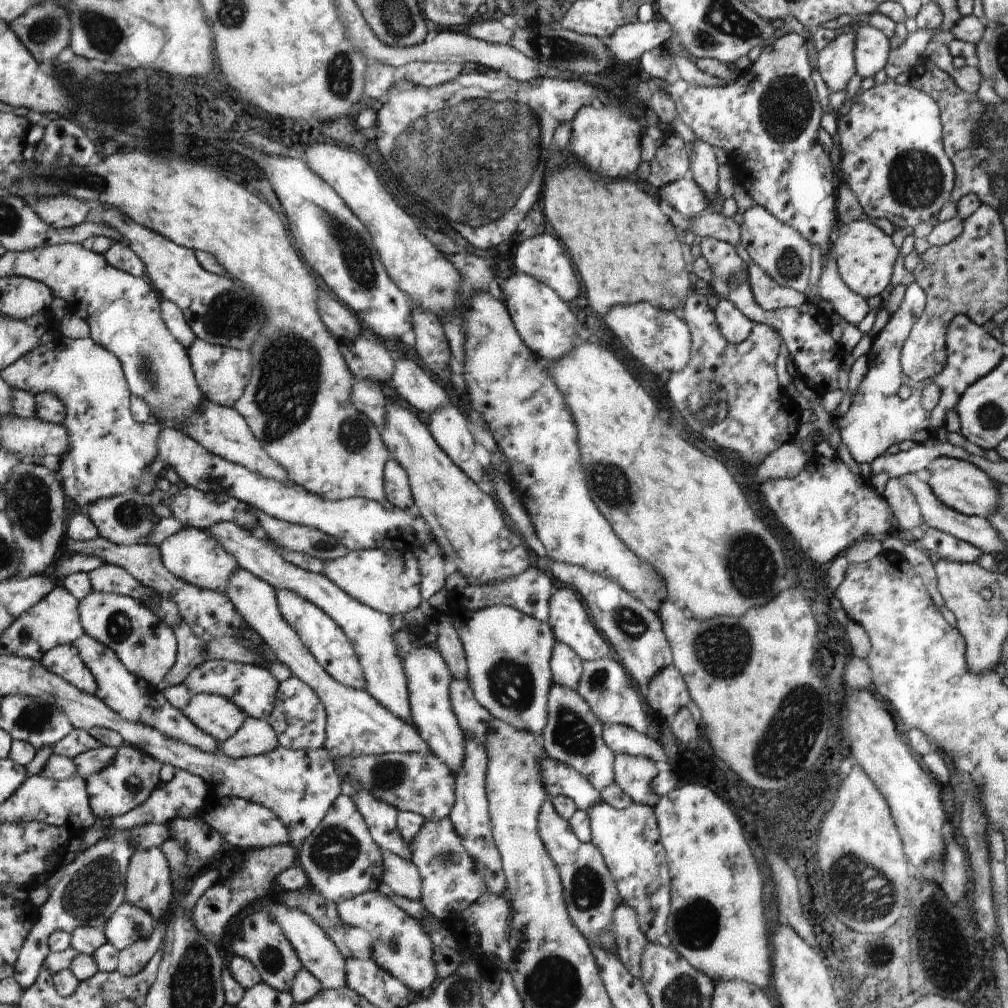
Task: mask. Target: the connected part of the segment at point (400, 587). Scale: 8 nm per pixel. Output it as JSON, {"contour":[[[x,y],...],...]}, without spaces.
{"contour":[[[396,547],[389,551],[382,549],[356,549],[346,556],[325,560],[323,573],[352,598],[358,599],[374,610],[394,617],[406,614],[422,604],[420,583],[422,580],[418,559],[412,550]]]}

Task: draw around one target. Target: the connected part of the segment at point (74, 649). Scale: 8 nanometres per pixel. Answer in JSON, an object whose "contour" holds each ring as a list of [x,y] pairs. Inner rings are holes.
{"contour":[[[73,644],[57,646],[45,654],[40,662],[44,668],[66,679],[72,686],[78,687],[86,694],[95,695],[98,692],[98,682],[91,670],[88,670],[77,646]]]}

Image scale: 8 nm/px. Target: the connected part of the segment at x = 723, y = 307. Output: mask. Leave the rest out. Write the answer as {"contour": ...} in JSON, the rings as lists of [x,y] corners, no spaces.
{"contour":[[[726,299],[718,301],[716,314],[719,329],[729,343],[744,342],[755,325],[732,302]]]}

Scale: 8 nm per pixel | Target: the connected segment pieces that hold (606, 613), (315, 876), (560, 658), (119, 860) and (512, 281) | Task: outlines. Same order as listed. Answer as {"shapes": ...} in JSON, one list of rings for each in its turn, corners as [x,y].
{"shapes":[[[[550,561],[549,567],[548,575],[552,579],[560,580],[565,587],[579,591],[584,602],[587,602],[588,610],[591,610],[596,626],[604,634],[604,638],[612,643],[617,660],[638,687],[644,688],[664,669],[671,668],[674,664],[674,652],[663,630],[664,623],[659,613],[648,608],[607,576],[594,574],[578,565],[556,561]]],[[[346,790],[342,791],[330,812],[298,848],[296,858],[308,877],[309,886],[337,905],[366,891],[378,891],[383,882],[381,848],[371,837],[354,799],[348,796]]],[[[556,641],[551,658],[554,684],[576,691],[583,671],[583,660],[563,642]]],[[[112,831],[85,850],[80,850],[74,860],[65,866],[60,880],[49,889],[48,899],[38,908],[39,914],[31,932],[28,933],[27,940],[23,942],[16,962],[15,974],[12,977],[19,982],[24,991],[34,985],[39,978],[43,960],[50,952],[52,933],[71,933],[80,926],[103,930],[104,925],[126,900],[127,873],[135,851],[134,846],[121,831]]],[[[514,272],[500,281],[504,302],[507,302],[516,326],[523,341],[532,352],[548,361],[556,360],[560,354],[567,356],[572,350],[572,340],[576,336],[576,316],[562,302],[559,294],[547,283],[540,282],[532,275]]]]}

